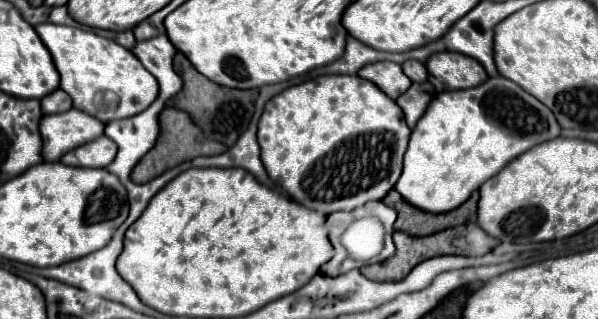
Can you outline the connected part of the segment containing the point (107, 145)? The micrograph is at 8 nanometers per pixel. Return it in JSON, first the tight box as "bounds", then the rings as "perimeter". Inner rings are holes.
{"bounds":[59,135,117,167],"perimeter":[[[101,135],[95,141],[71,149],[59,161],[73,167],[107,167],[113,161],[115,153],[117,153],[117,145],[109,137]]]}

